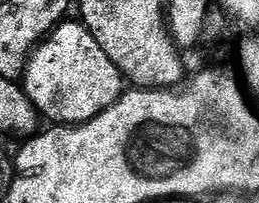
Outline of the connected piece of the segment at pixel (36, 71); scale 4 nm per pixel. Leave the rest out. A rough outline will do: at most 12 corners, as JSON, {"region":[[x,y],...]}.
{"region":[[80,21],[29,53],[23,90],[38,116],[76,125],[126,90]]}

